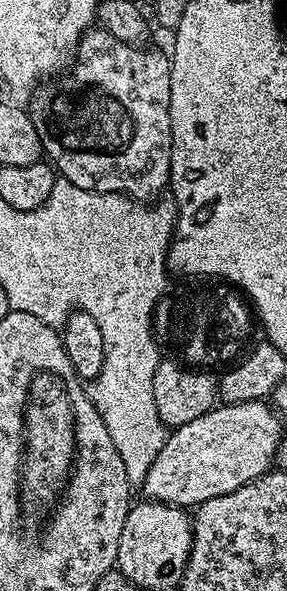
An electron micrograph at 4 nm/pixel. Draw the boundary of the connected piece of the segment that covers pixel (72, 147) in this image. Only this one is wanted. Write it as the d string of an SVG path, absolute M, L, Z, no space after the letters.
M92 28L80 38L73 55L75 78L69 79L64 86L43 84L34 91L36 94L31 98L29 113L33 120L33 128L37 128L37 136L43 145L43 153L56 171L73 184L77 184L77 188L85 188L89 192L98 194L126 194L134 198L136 202L144 204L158 199L168 189L171 181L171 59L166 53L162 54L159 50L147 49L125 44L117 40L117 36L113 36L108 30Z

